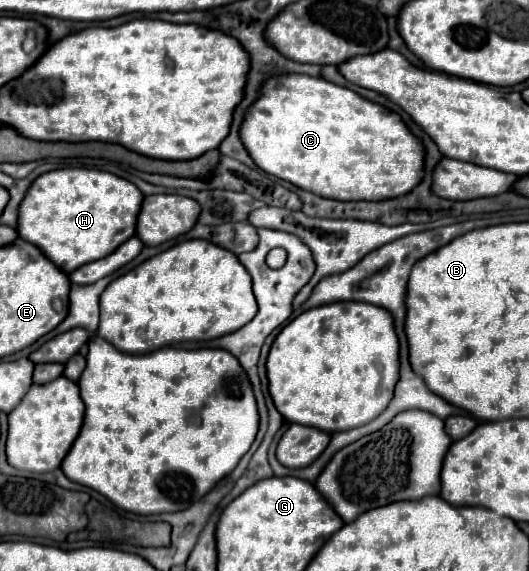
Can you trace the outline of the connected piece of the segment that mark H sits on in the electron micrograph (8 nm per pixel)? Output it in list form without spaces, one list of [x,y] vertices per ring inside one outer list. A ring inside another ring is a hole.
[[[63,168],[53,170],[47,174],[41,174],[27,190],[21,206],[19,206],[19,218],[17,218],[17,232],[23,240],[37,246],[47,258],[65,274],[71,270],[91,262],[99,260],[107,254],[111,254],[119,244],[123,244],[127,238],[135,234],[135,218],[139,214],[139,206],[143,202],[143,194],[135,184],[129,180],[123,180],[115,174],[103,172],[103,170],[91,170],[91,168]]]

